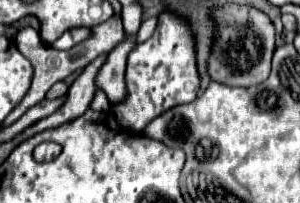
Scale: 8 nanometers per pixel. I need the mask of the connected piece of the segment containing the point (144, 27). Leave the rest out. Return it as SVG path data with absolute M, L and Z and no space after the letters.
M158 16L149 18L141 24L141 28L139 28L139 32L137 32L137 42L143 42L143 40L147 40L147 36L149 34L153 34L153 30L155 30L155 26L158 23Z

